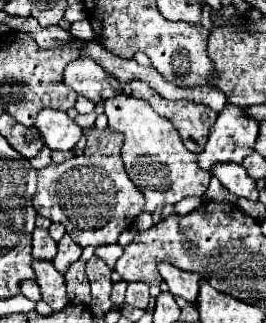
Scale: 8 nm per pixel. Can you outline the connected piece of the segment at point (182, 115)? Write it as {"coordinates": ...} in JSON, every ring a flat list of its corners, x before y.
{"coordinates":[[133,79,129,81,131,87,131,95,139,97,139,99,147,99,149,105,161,115,167,117,175,129,179,131,185,147,193,153,201,153,207,137,209,137,209,129,217,119,217,113,201,103,195,101,187,101,187,99,165,99,161,97,155,89,151,89,145,81]]}

